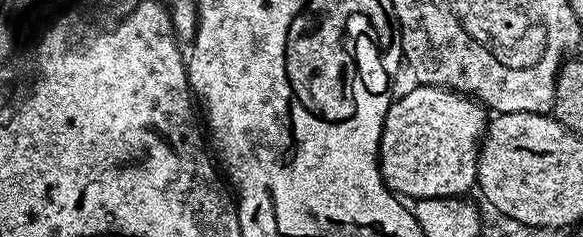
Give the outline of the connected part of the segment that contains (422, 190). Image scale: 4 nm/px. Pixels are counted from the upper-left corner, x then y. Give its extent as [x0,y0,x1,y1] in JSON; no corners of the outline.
[380,84,490,198]

